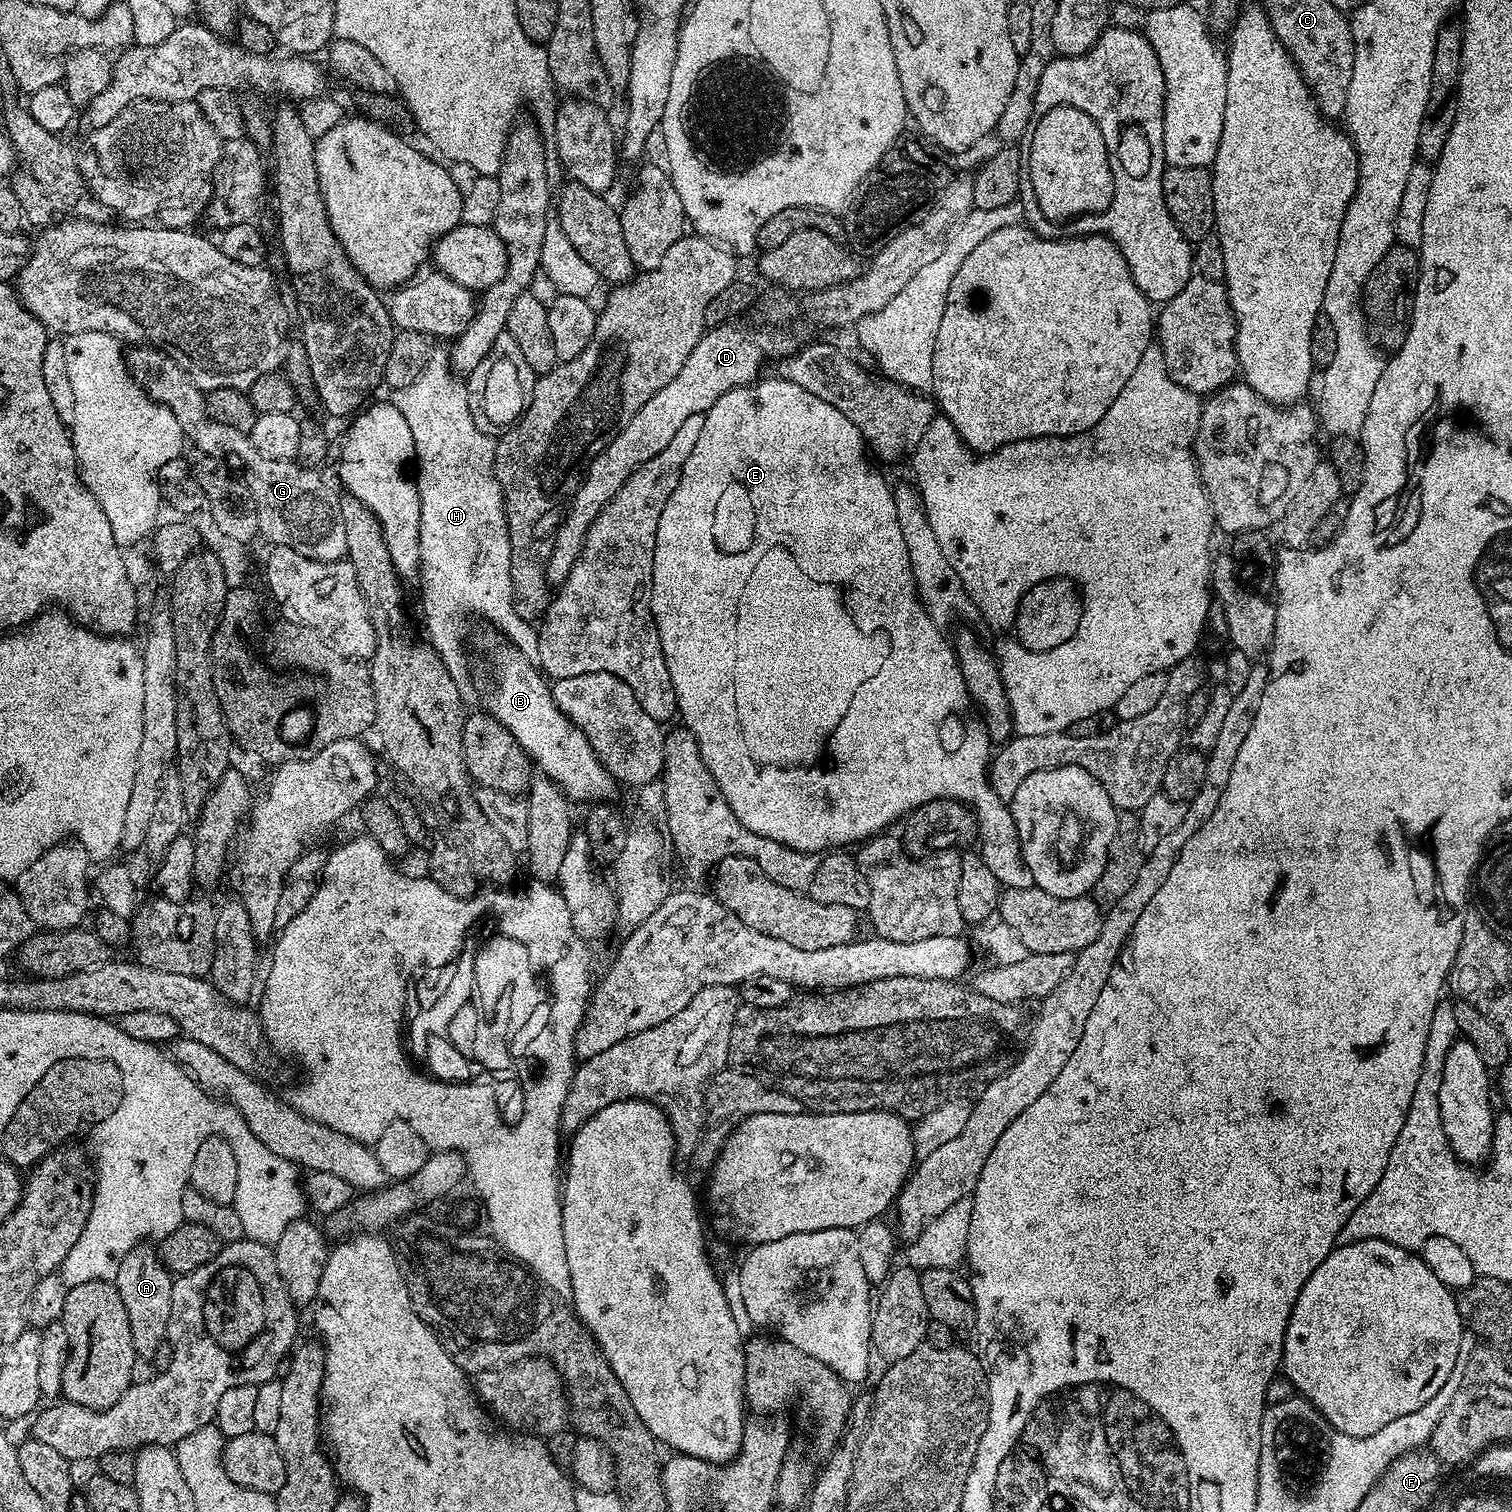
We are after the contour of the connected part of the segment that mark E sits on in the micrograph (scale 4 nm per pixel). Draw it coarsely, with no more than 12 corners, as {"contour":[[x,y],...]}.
{"contour":[[704,413],[652,617],[734,818],[1033,887],[864,436]]}

